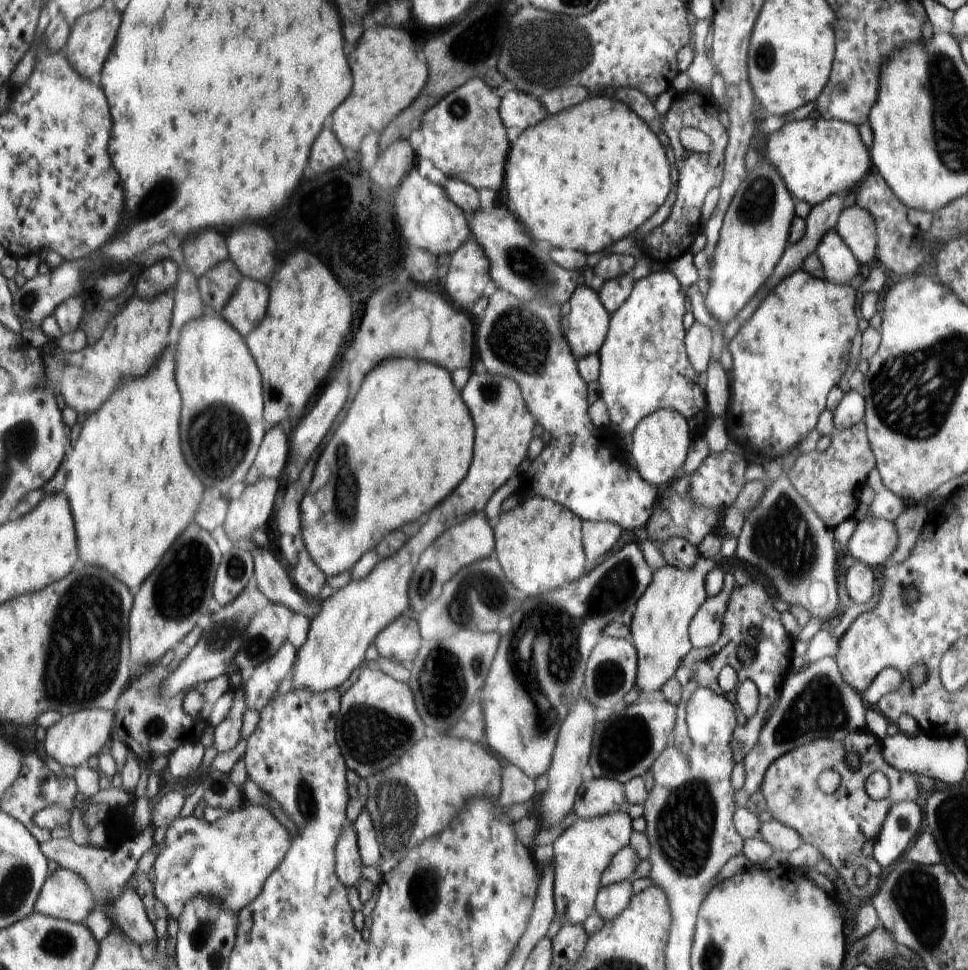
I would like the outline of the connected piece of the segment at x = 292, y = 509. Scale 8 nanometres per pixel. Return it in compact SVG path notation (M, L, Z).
M316 447L310 458L307 458L298 479L283 493L282 505L277 513L277 527L282 535L301 536L301 500L311 483L320 452L322 448Z

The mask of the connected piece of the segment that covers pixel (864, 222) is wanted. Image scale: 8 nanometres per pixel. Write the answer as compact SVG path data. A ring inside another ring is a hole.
M861 206L844 208L834 230L864 269L877 263L877 230L872 213Z

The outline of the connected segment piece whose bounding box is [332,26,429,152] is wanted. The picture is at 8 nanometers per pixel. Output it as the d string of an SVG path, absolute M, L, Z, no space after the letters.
M374 27L363 31L358 46L350 52L354 66L354 92L350 102L334 110L332 130L343 148L358 152L360 140L368 132L384 130L422 92L428 80L428 67L416 58L414 42L403 28Z

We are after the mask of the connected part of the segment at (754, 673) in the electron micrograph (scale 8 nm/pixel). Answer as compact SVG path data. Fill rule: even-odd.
M753 580L746 586L736 587L727 602L727 609L723 616L723 627L718 640L707 650L698 650L694 647L683 659L677 668L676 680L681 686L681 700L677 705L677 717L673 736L671 738L670 751L677 754L685 753L690 746L690 738L685 721L685 708L690 695L700 687L711 688L714 692L721 692L718 685L718 673L724 666L732 663L738 673L739 684L745 680L752 680L756 684L759 694L759 703L756 713L752 717L746 717L736 701L737 687L724 696L734 705L737 718L737 727L734 729L731 749L736 763L742 762L744 757L754 748L762 727L778 702L779 692L783 686L786 674L790 672L790 663L793 659L793 643L795 640L784 628L783 622L773 606L772 601L764 588ZM750 627L760 628L764 634L763 640L756 640L750 635Z

